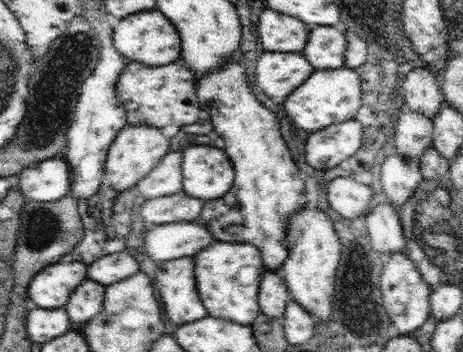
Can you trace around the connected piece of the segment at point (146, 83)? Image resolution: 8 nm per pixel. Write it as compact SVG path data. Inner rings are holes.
M181 59L162 67L144 65L138 61L128 62L116 82L120 103L126 110L127 123L158 128L170 124L180 128L196 123L201 110L197 96L197 76Z

